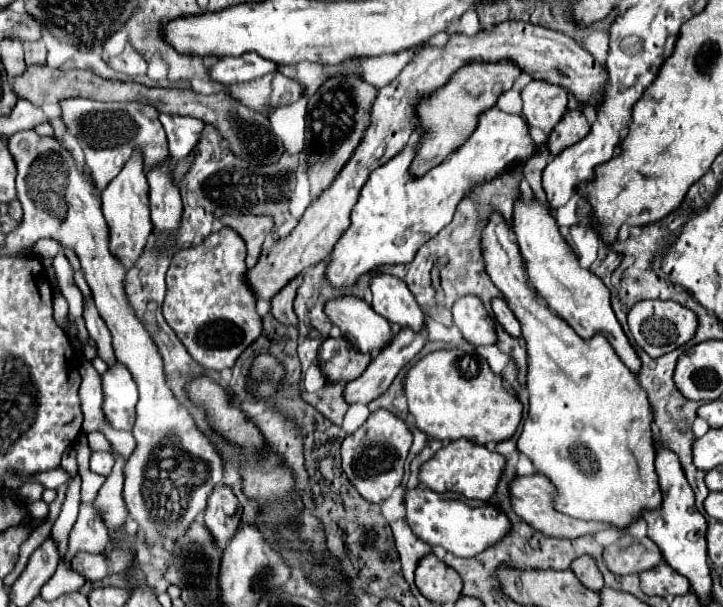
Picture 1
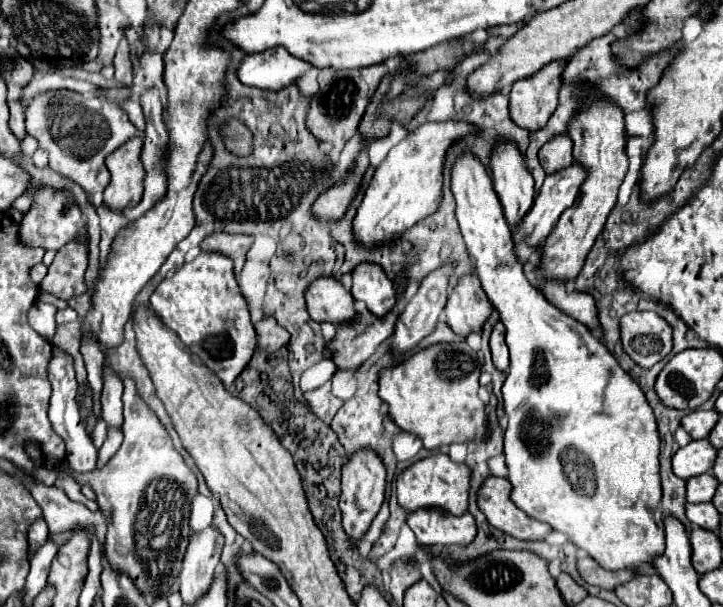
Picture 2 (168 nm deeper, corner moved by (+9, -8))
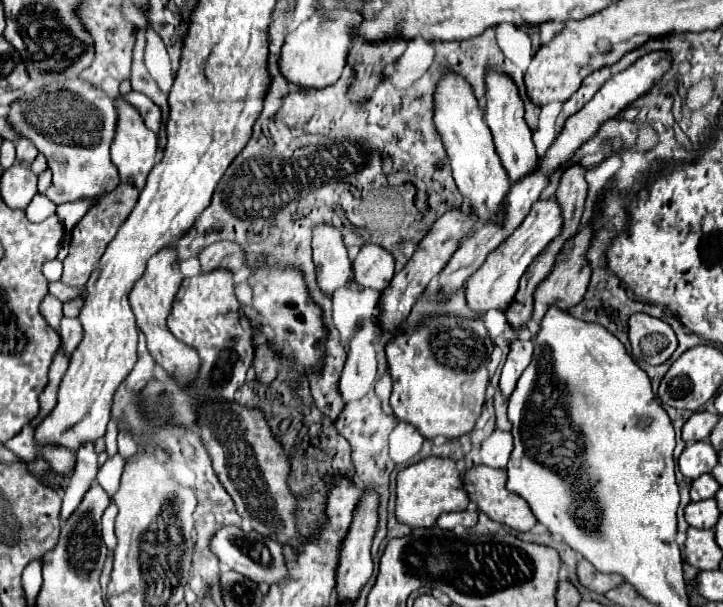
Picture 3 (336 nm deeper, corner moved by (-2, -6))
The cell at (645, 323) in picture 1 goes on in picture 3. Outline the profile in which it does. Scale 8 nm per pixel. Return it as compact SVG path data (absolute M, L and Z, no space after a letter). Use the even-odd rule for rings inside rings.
M648 314L630 316L628 338L632 344L634 358L644 360L652 366L664 364L678 348L674 330L666 322Z

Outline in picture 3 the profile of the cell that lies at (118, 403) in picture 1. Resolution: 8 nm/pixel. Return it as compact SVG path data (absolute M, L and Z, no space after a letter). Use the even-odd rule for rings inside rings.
M114 454L112 458L108 458L100 470L98 470L98 484L108 492L108 496L112 496L118 490L120 484L120 476L122 476L122 468L124 468L124 458L120 454Z

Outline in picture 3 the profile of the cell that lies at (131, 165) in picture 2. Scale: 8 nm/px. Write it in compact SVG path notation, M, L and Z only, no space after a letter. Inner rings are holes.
M116 100L116 106L118 106L118 126L116 126L116 138L114 138L112 148L110 148L112 162L116 164L122 182L132 182L138 190L142 190L146 184L146 176L156 162L154 160L154 156L156 156L156 134L144 126L140 114L130 104Z

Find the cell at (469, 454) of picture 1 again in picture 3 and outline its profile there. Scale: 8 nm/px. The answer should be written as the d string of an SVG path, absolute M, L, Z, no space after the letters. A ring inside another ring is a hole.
M426 458L398 472L396 486L396 518L410 528L432 528L444 512L460 512L468 508L470 498L460 480L460 470L452 458Z

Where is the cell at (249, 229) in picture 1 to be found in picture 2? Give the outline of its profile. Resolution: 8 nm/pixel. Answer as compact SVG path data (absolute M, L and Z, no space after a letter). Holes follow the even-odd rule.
M215 232L213 236L207 236L201 242L201 250L205 252L219 252L223 256L229 256L235 264L235 274L241 272L245 264L245 254L251 248L253 238L251 236L237 236L237 234L223 234Z

